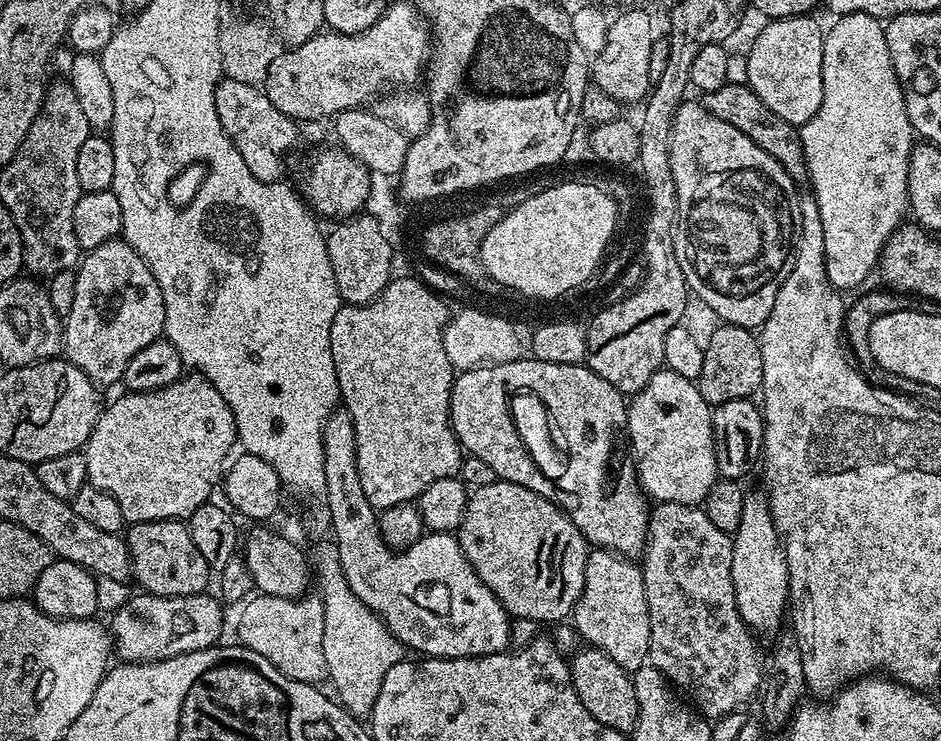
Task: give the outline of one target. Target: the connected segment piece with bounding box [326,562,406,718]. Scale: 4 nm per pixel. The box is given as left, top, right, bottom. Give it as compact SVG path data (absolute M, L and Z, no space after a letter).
M336 562L332 564L332 604L330 600L330 654L326 658L328 667L327 679L332 680L336 687L335 699L343 708L357 718L371 717L372 707L378 698L378 690L382 690L382 682L390 670L390 666L401 663L405 659L405 645L384 625L379 616L372 615L366 605L350 590L346 578L342 575L342 566Z

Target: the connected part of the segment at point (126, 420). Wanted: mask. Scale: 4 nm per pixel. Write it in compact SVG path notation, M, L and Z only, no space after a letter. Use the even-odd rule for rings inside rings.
M187 374L181 375L170 386L159 388L157 392L134 392L118 397L109 408L107 405L101 411L99 418L96 420L94 430L88 436L88 443L82 449L82 455L88 467L87 483L93 484L94 487L106 494L110 494L114 498L114 502L118 502L118 506L122 506L122 514L129 525L150 522L151 520L179 520L187 518L194 510L198 510L198 506L209 503L211 496L208 495L212 492L212 483L215 480L217 483L218 477L225 467L224 459L227 458L232 444L234 448L234 445L237 443L236 419L230 410L230 406L222 398L222 394L218 394L218 390L203 376L199 374L188 375L192 376L187 376Z

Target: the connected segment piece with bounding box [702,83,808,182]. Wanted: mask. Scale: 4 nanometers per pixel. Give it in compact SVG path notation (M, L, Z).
M723 84L718 90L703 93L702 103L708 111L714 113L722 122L734 126L746 138L750 138L766 154L770 154L780 163L780 167L785 168L793 180L800 182L807 177L808 165L804 159L804 147L800 144L800 133L790 123L774 114L758 94L749 88L747 84Z

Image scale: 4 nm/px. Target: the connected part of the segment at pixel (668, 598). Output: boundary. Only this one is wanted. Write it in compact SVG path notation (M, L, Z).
M660 502L655 505L648 517L648 543L644 545L642 553L642 571L644 574L644 589L646 590L646 602L650 614L650 646L648 647L648 660L651 667L658 669L665 681L677 684L682 691L688 692L693 700L691 703L705 717L719 718L727 716L729 712L737 711L760 688L760 652L756 649L757 637L744 625L744 620L738 614L738 602L734 594L734 578L732 577L732 536L729 533L718 530L710 518L707 517L703 507L690 504L670 504Z

